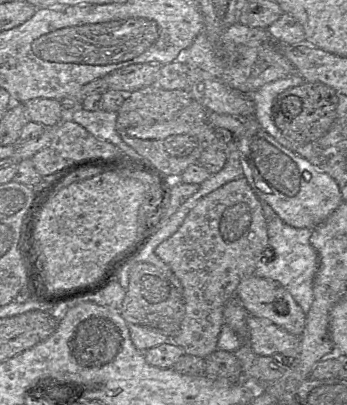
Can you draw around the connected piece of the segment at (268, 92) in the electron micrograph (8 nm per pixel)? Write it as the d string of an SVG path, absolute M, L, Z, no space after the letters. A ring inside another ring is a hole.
M294 73L286 78L267 83L252 94L252 100L255 105L255 118L259 124L278 143L292 151L295 151L297 146L307 143L292 143L288 140L275 125L272 119L271 108L273 101L279 94L304 82L307 81L297 73Z

